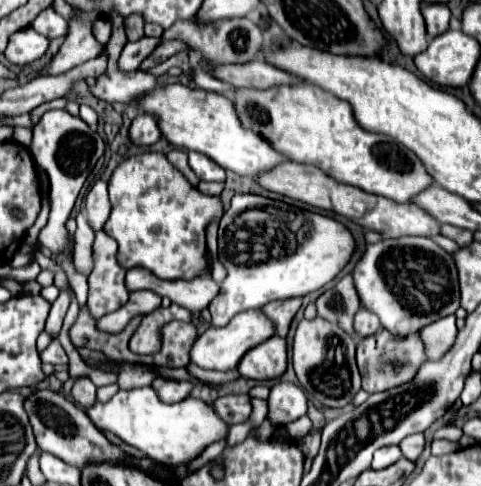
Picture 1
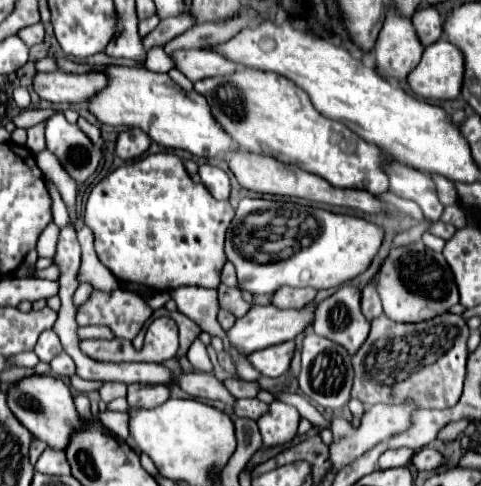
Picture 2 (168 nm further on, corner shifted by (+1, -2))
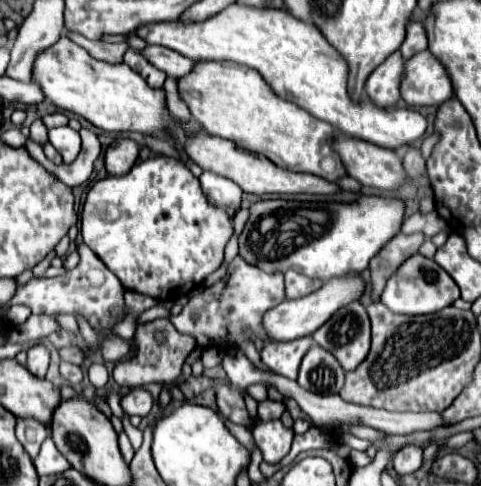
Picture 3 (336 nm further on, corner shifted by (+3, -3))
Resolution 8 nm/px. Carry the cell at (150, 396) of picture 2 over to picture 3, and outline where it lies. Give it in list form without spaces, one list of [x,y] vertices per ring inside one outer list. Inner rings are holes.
[[[133,387],[129,389],[127,395],[123,395],[121,399],[121,407],[127,415],[139,415],[139,417],[147,417],[151,413],[153,407],[153,395],[143,389],[143,387]]]

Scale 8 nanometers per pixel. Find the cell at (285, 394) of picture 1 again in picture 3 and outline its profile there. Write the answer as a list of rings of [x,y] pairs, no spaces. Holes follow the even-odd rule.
[[[271,419],[271,421],[257,421],[251,429],[255,437],[255,445],[263,453],[263,461],[267,463],[277,463],[281,461],[293,443],[293,429],[285,427],[281,419]]]

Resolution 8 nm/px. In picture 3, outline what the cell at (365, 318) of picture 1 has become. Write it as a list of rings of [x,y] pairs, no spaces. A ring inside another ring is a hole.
[[[397,233],[369,263],[369,271],[371,271],[371,301],[377,303],[381,301],[381,293],[383,287],[387,283],[387,279],[397,271],[397,265],[401,265],[401,261],[405,261],[409,255],[417,253],[417,249],[421,247],[421,243],[425,241],[425,237],[421,233],[415,235],[403,235]]]

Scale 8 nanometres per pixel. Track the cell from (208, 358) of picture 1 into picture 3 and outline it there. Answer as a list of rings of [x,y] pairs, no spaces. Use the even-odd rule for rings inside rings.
[[[349,273],[349,277],[327,281],[321,289],[313,291],[307,297],[293,299],[293,301],[287,299],[287,301],[279,303],[277,307],[265,311],[265,315],[263,315],[265,341],[293,341],[299,337],[313,335],[341,305],[345,305],[353,299],[359,299],[361,293],[363,293],[363,281],[361,281],[359,273]]]

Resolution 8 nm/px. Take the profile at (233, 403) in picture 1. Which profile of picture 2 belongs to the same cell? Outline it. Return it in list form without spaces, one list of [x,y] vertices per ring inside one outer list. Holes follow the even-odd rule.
[[[251,398],[251,400],[237,400],[235,404],[235,416],[247,416],[247,418],[253,418],[257,420],[259,416],[263,416],[267,412],[269,404],[257,400],[257,398]]]

